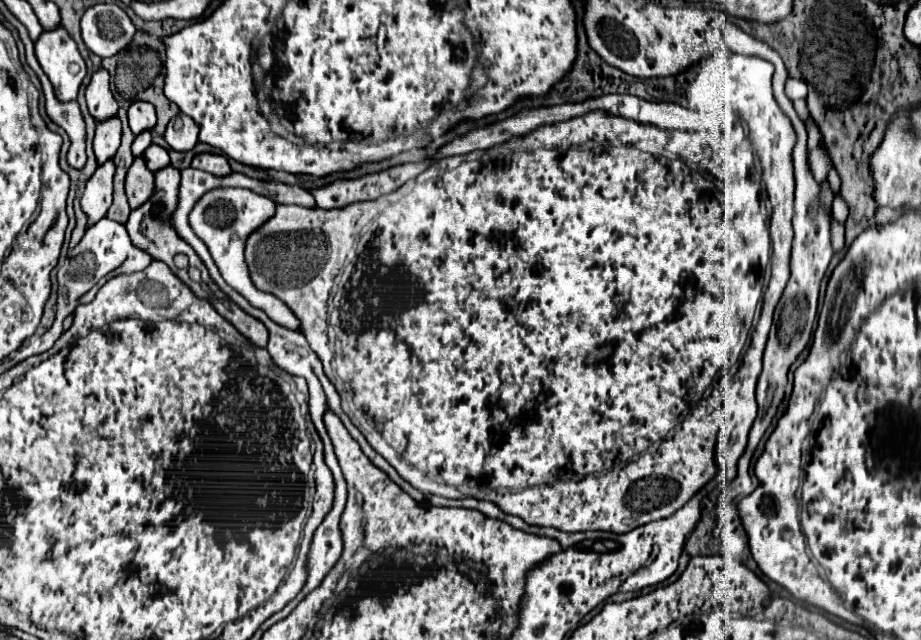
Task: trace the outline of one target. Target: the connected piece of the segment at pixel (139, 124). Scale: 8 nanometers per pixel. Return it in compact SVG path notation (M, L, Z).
M142 100L132 102L128 108L128 120L130 120L130 128L134 134L140 134L142 130L152 130L156 124L154 106Z

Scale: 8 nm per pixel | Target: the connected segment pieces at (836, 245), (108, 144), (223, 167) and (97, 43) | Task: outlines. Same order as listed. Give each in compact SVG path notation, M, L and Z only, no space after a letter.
M832 218L832 250L840 252L844 248L844 226Z
M112 116L102 122L96 122L96 136L94 136L94 154L98 158L98 164L112 158L120 146L120 118Z
M202 152L202 154L194 156L192 158L192 168L206 170L206 172L212 172L216 176L224 176L224 174L230 172L228 160L222 154L212 154L212 152Z
M108 2L90 6L80 20L80 28L84 44L100 58L118 54L134 36L134 26L128 14L118 8L118 4Z

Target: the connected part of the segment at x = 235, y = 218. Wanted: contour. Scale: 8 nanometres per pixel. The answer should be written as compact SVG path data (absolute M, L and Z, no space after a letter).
M214 188L214 190L210 190L210 192L206 192L204 196L198 198L198 202L194 204L194 208L188 216L188 222L190 222L190 228L194 230L194 234L200 240L204 240L204 244L208 246L222 278L236 292L240 292L252 306L264 310L280 326L298 330L298 320L286 308L286 304L280 302L274 294L262 292L252 284L246 262L244 262L244 240L246 240L248 232L252 232L252 228L258 228L264 220L268 220L268 216L272 216L272 212L274 212L274 202L266 196L260 196L260 194L252 192L252 190L246 190L246 188Z

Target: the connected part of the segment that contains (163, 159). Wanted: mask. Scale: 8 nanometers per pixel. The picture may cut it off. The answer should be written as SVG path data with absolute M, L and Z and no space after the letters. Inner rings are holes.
M150 144L142 156L146 160L148 170L152 170L152 172L156 172L156 170L160 170L160 168L164 168L164 166L170 164L170 158L168 158L166 148L162 148L158 144Z

